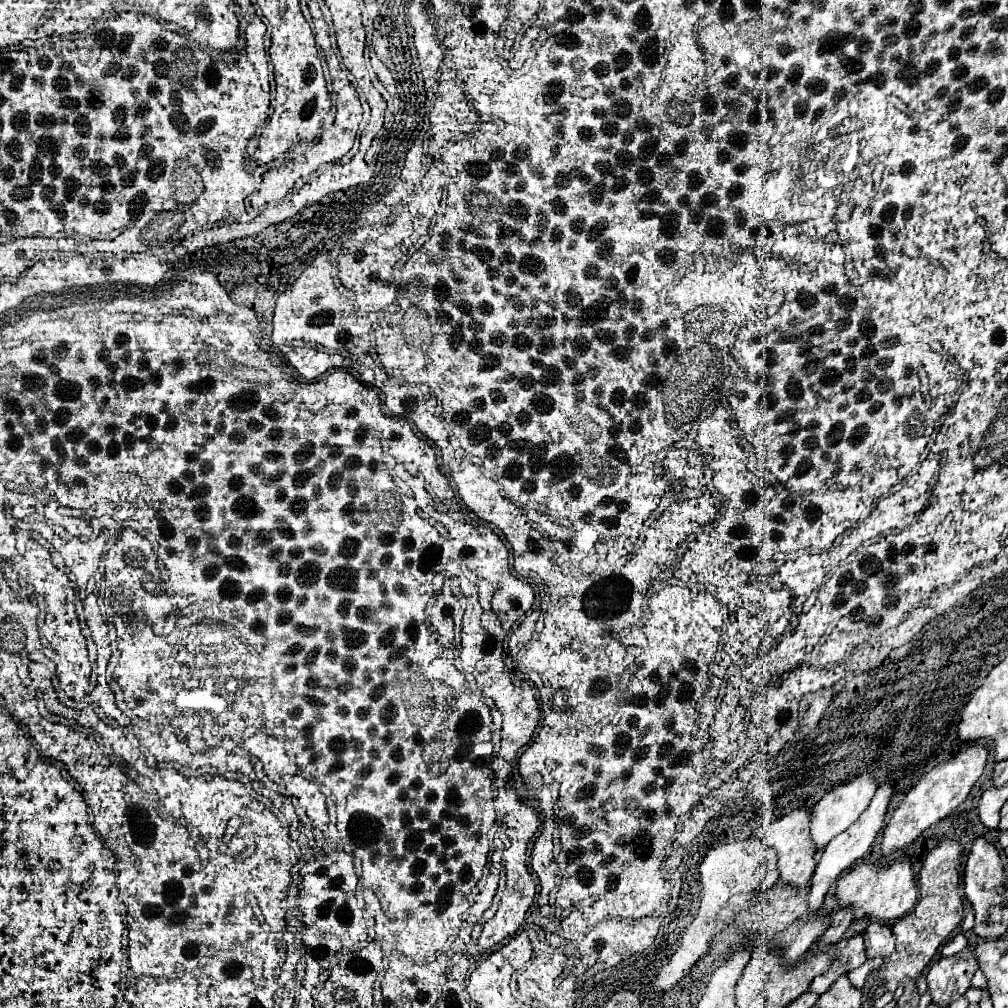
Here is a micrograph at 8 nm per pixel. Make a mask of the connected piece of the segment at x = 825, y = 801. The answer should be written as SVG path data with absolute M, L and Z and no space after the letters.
M860 776L854 778L852 782L846 782L834 790L830 790L814 808L810 814L810 838L816 846L816 850L822 850L834 836L838 836L844 828L848 828L856 818L866 810L868 802L872 800L874 792L878 788L876 776Z

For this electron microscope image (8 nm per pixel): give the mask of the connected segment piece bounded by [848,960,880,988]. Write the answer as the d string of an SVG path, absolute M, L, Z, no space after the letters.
M874 960L874 962L866 962L864 966L860 966L860 968L852 970L852 974L848 974L848 978L850 978L852 986L854 986L854 988L862 988L862 986L864 986L866 976L870 974L870 970L878 968L878 964L880 964L880 960Z

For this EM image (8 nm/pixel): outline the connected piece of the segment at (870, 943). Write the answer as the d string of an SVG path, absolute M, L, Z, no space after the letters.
M874 922L864 932L864 944L866 944L866 958L888 958L894 952L894 938L886 924Z

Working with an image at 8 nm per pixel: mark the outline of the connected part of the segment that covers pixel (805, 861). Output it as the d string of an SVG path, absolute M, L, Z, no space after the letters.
M800 808L790 812L788 816L782 816L770 824L760 824L754 830L756 840L764 842L766 846L774 848L778 854L778 872L780 872L780 880L786 882L788 886L794 886L798 890L806 888L810 878L812 878L812 870L816 866L816 850L812 850L812 842L808 838L808 810Z

